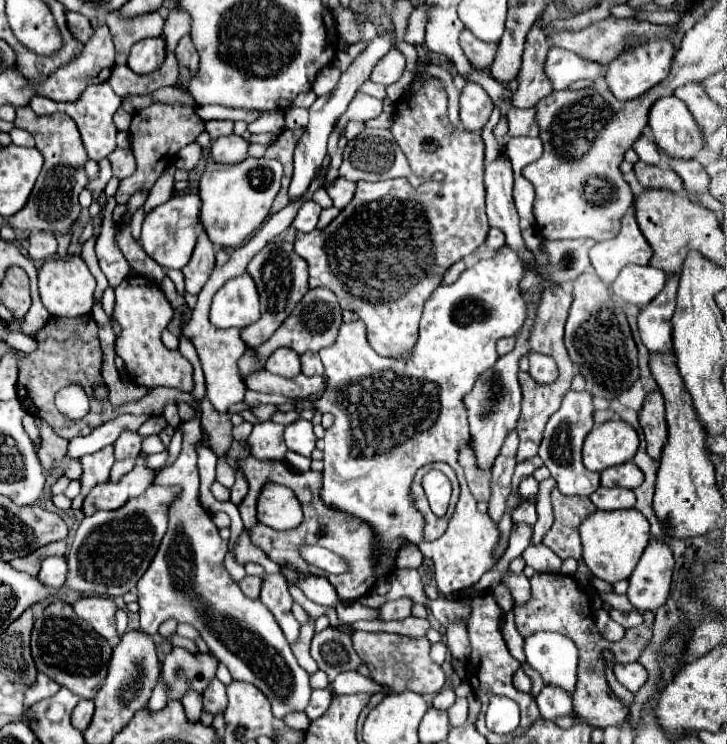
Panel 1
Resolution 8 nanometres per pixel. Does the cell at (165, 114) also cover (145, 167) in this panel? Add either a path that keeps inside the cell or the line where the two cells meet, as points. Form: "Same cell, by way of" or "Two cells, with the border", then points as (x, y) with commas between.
Same cell, by way of (152, 141)

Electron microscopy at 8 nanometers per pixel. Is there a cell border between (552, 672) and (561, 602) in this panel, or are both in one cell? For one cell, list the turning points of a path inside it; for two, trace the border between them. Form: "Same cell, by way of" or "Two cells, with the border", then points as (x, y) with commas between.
Two cells, with the border (530, 634), (541, 630), (548, 630), (564, 634), (572, 639), (579, 651), (579, 668), (577, 668), (575, 689)

